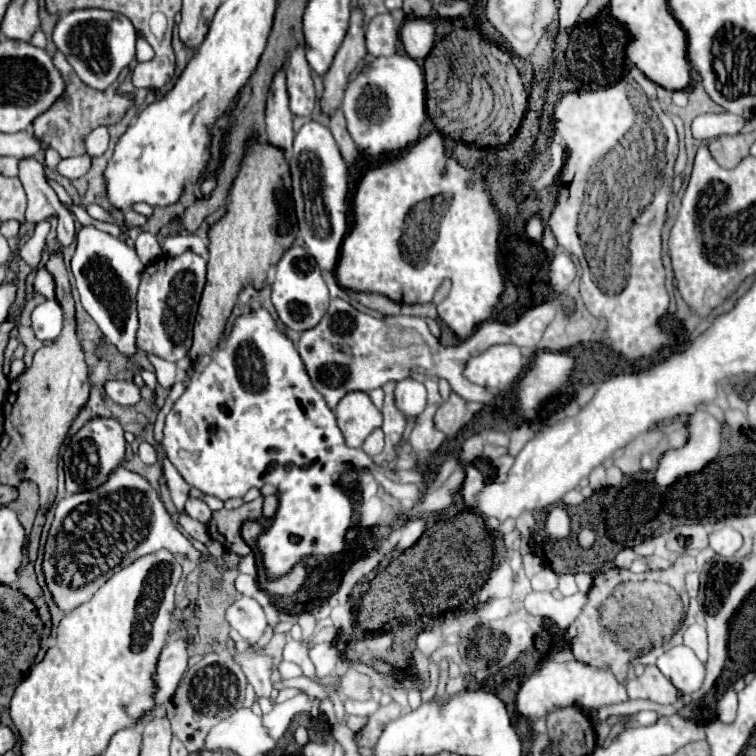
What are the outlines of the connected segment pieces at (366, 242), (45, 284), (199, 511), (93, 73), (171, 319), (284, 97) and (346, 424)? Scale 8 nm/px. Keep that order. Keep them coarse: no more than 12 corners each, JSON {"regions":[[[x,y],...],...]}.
{"regions":[[[438,130],[370,168],[338,284],[470,336],[502,226]],[[46,268],[38,270],[34,290],[54,298],[54,278]],[[200,498],[186,500],[190,518],[208,524],[210,508]],[[72,10],[52,40],[94,90],[114,84],[136,54],[122,14]],[[194,252],[142,272],[136,346],[168,362],[192,346],[206,282]],[[284,66],[266,100],[266,140],[292,148],[292,112]],[[366,392],[338,402],[338,426],[346,446],[360,448],[382,414]]]}

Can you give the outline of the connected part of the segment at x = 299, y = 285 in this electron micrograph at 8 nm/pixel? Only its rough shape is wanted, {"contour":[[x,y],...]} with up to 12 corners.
{"contour":[[292,244],[272,304],[284,326],[320,322],[330,294],[316,260]]}

